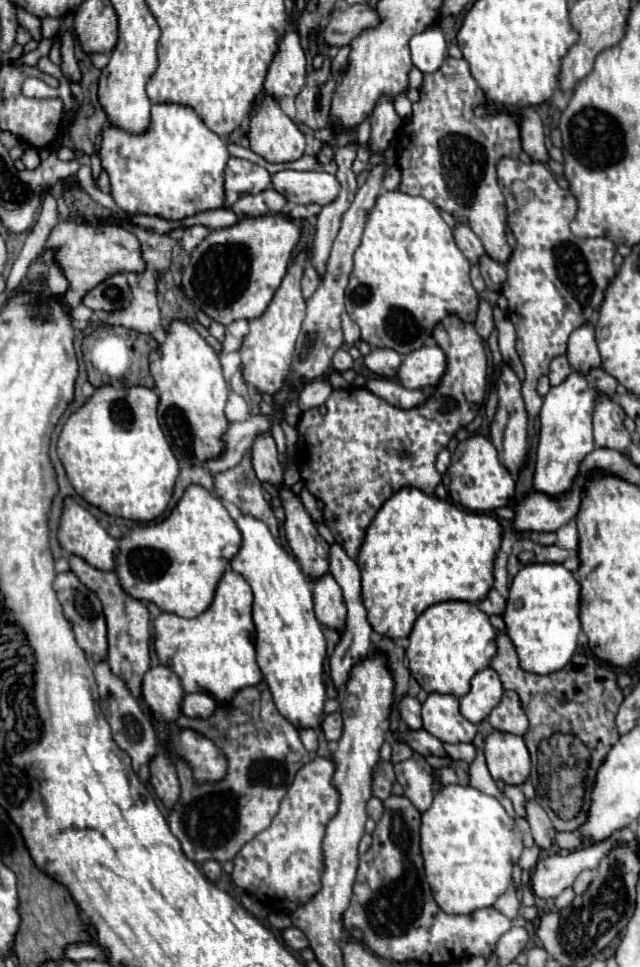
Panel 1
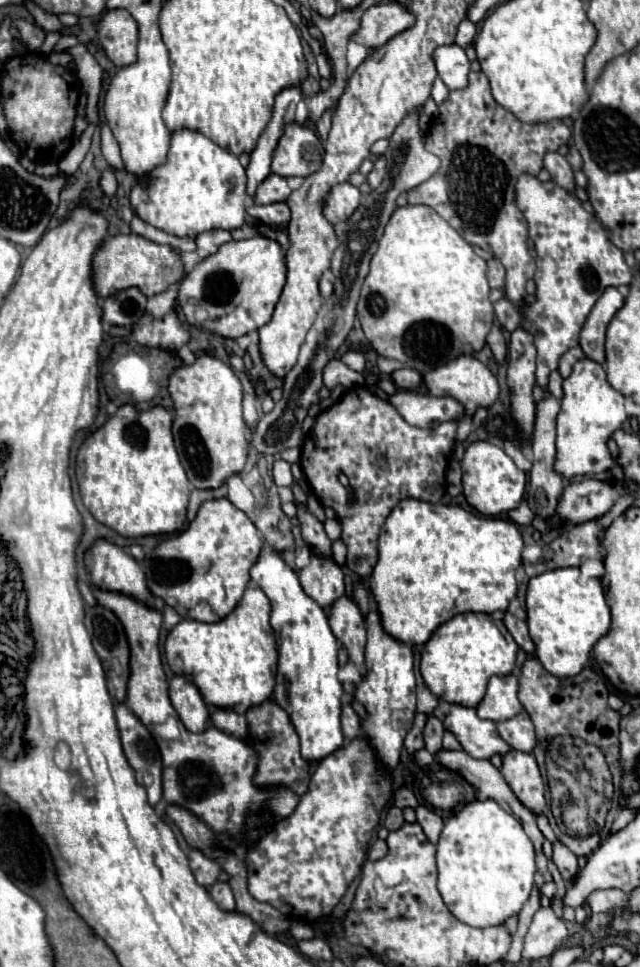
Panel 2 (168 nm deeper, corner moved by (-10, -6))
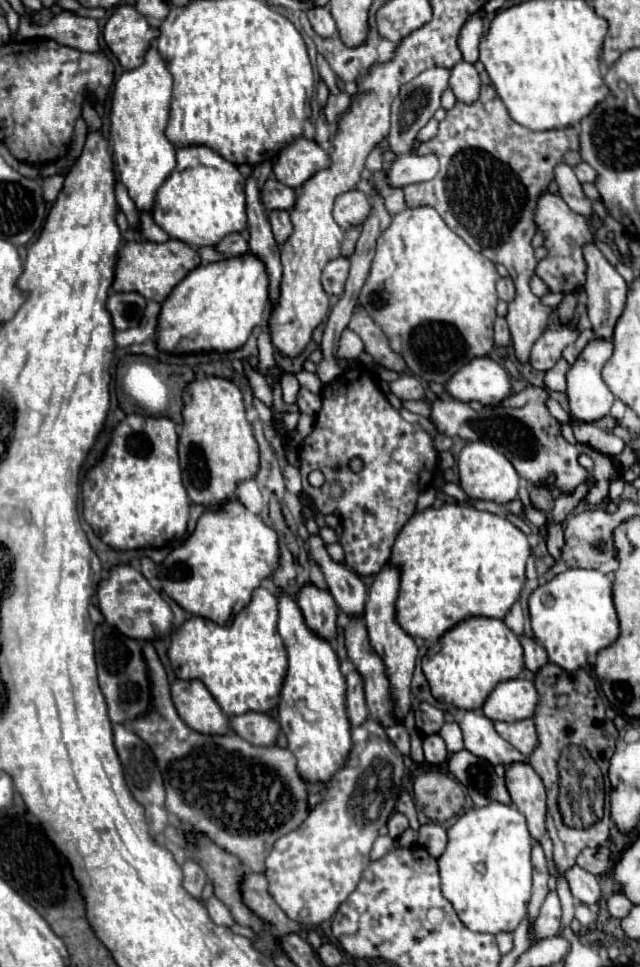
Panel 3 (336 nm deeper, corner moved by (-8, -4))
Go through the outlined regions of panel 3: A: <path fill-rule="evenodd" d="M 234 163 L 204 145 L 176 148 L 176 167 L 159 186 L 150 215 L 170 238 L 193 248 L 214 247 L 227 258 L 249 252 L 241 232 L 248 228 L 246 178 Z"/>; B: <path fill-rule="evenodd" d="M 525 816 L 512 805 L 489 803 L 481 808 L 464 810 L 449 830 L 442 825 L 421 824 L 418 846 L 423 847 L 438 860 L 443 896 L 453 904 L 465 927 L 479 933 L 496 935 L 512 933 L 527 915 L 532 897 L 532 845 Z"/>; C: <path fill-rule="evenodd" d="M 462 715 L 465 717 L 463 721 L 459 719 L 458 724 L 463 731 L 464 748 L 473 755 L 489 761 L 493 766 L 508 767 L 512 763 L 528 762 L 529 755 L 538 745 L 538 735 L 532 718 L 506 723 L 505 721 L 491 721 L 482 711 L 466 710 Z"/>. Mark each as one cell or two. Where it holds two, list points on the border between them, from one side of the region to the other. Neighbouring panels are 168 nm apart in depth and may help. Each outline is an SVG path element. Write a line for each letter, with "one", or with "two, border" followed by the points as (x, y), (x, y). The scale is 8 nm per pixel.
A: two, border (240, 234), (238, 232), (227, 234), (215, 247)
B: two, border (447, 830), (446, 846), (438, 860)
C: two, border (494, 722), (494, 730), (527, 757)

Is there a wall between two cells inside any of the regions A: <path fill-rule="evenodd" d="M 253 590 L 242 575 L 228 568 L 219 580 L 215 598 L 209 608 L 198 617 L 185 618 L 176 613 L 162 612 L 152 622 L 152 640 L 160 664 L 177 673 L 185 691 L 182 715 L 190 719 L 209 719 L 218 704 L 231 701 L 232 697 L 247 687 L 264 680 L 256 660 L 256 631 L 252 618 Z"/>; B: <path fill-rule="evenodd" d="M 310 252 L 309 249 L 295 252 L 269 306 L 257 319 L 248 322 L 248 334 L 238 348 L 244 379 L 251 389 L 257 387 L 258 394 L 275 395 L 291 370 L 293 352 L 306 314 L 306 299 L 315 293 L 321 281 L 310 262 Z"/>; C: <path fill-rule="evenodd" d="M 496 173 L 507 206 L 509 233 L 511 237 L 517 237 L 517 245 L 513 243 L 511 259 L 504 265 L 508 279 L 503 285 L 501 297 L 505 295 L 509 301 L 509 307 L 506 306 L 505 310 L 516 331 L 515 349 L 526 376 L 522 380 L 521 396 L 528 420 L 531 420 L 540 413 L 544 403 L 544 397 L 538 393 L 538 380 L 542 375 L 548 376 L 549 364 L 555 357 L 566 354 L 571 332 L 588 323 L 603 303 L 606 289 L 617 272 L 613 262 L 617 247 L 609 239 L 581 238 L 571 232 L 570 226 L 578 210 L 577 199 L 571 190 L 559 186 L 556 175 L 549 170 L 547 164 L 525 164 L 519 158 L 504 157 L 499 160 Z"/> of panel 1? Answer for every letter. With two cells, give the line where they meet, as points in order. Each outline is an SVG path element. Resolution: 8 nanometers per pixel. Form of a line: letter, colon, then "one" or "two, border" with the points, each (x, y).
A: two, border (185, 694), (190, 692), (206, 692), (218, 703)
B: two, border (309, 261), (304, 267), (301, 278), (301, 292), (305, 300)
C: one

